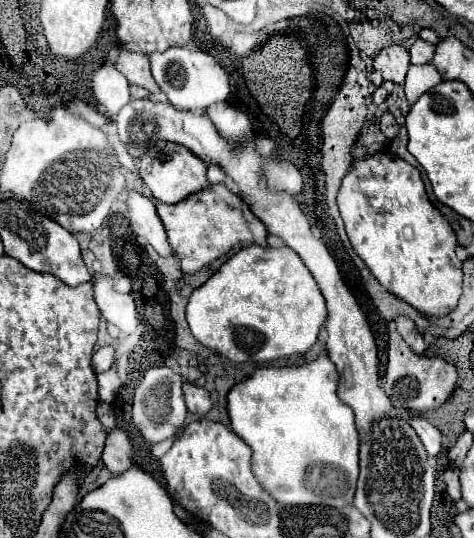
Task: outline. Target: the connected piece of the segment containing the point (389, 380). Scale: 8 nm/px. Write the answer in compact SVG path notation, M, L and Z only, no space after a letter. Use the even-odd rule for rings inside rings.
M393 332L389 336L389 362L387 362L387 370L385 370L383 390L395 406L411 410L411 412L435 410L451 396L451 392L455 388L455 382L457 382L457 372L443 358L417 356L403 342L403 338L399 338L397 332Z

